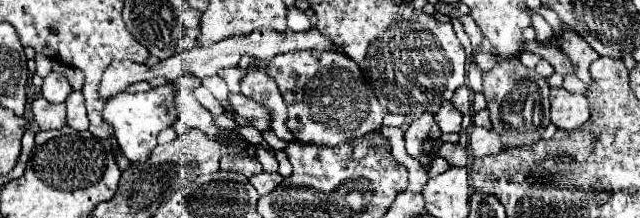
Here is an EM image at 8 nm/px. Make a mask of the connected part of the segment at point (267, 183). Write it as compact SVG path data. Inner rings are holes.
M261 172L259 174L256 174L256 177L252 179L248 179L252 185L254 185L254 189L258 191L258 195L262 197L262 195L268 195L274 187L278 187L280 183L282 183L282 177L278 175L278 173L267 173L267 172Z

